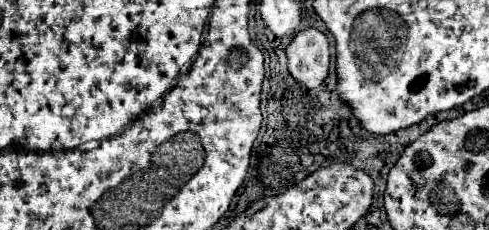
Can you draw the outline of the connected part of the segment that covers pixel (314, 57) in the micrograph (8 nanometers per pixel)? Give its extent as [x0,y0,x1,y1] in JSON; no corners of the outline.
[286,28,328,88]

